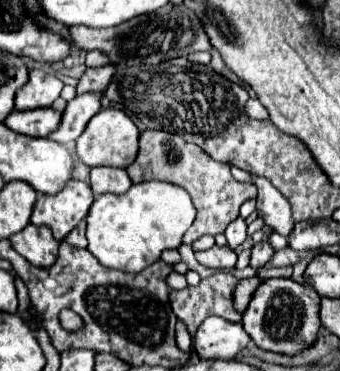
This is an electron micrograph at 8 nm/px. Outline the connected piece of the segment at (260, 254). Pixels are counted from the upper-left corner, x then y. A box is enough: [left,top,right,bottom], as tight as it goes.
[250,236,274,268]

